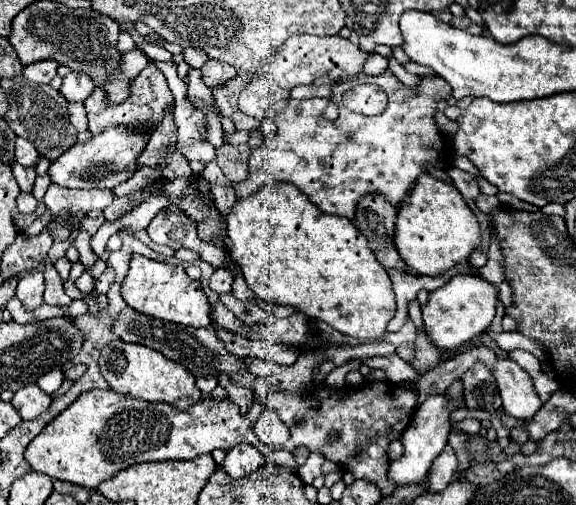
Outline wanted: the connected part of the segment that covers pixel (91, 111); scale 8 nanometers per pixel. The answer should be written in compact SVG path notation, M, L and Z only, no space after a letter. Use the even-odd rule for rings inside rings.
M149 63L141 73L139 77L131 83L131 95L125 103L109 103L105 101L105 93L95 87L93 95L89 95L89 99L85 99L85 111L87 111L87 119L89 119L89 131L93 135L101 133L105 127L109 125L147 125L147 127L157 127L163 119L163 111L165 107L173 103L173 95L167 87L167 81L163 77L163 73L153 65Z

